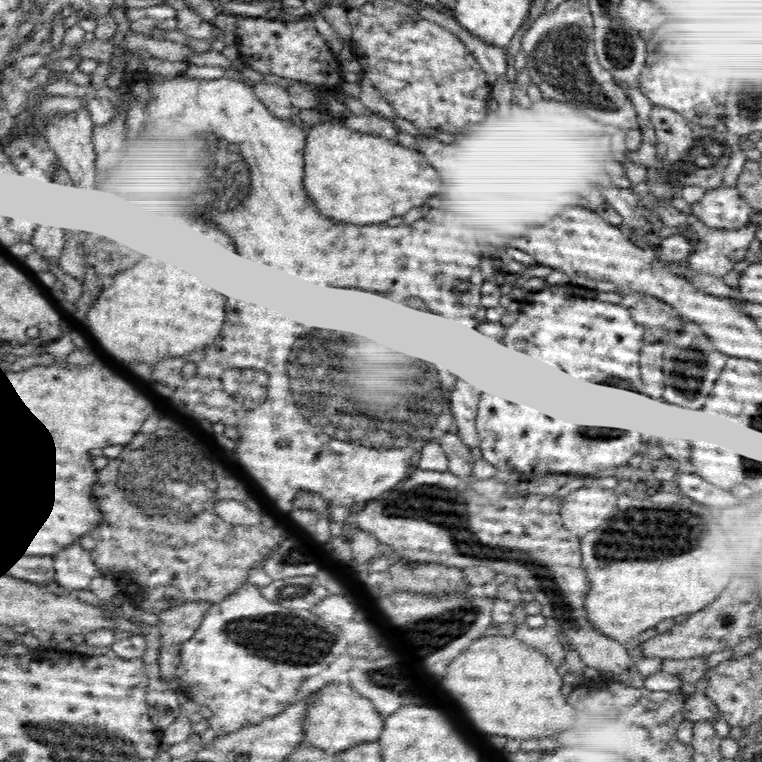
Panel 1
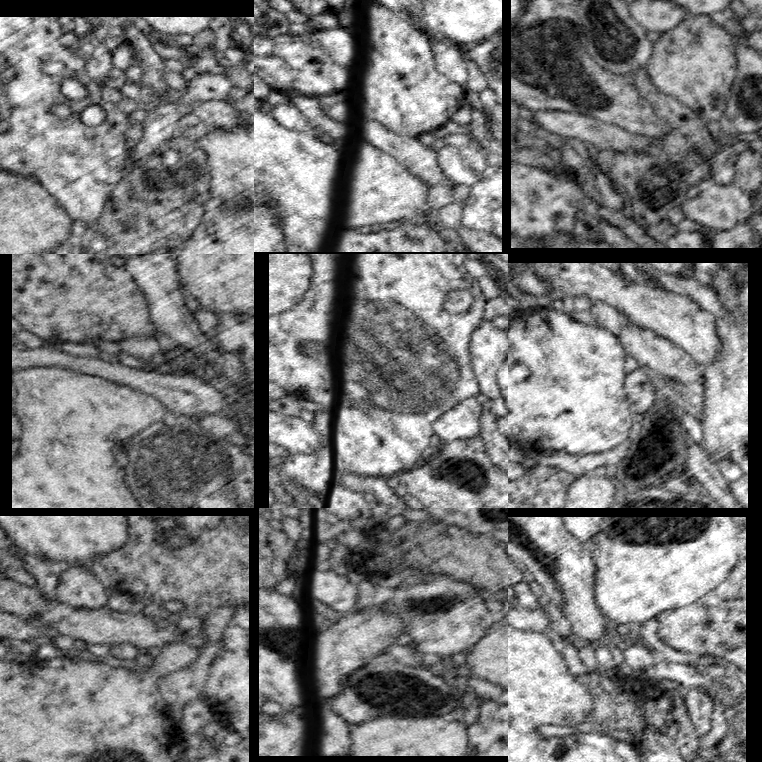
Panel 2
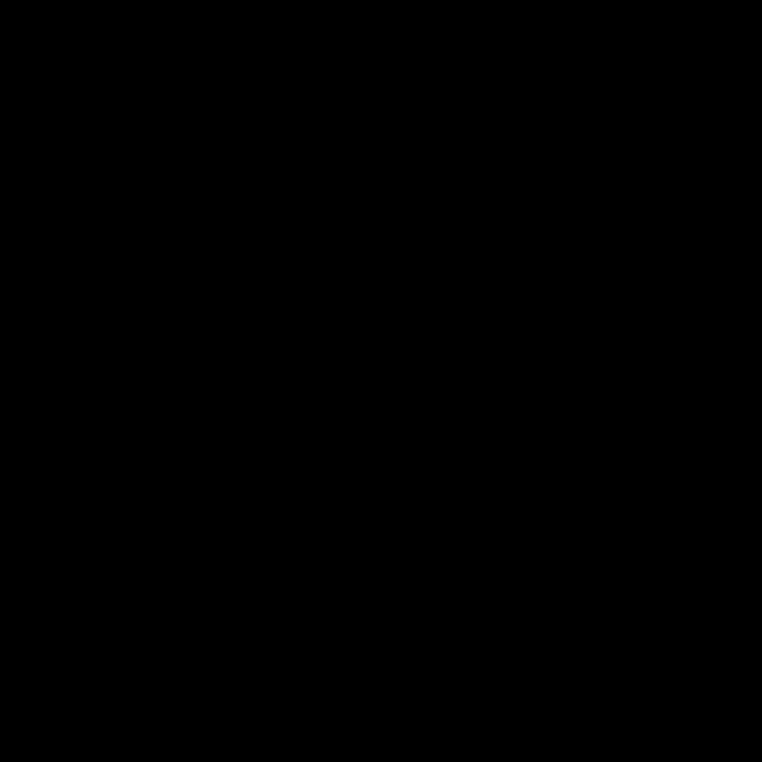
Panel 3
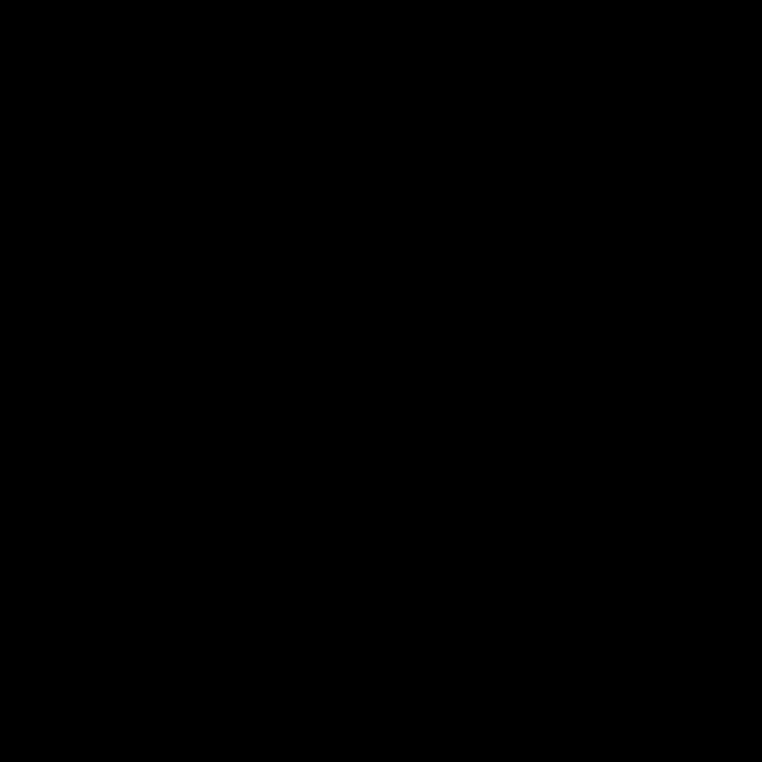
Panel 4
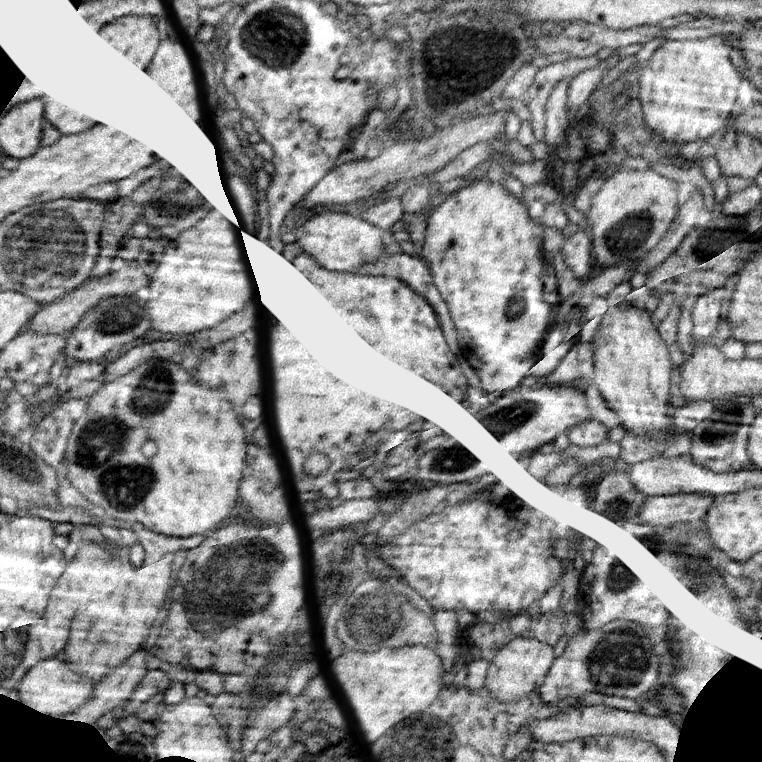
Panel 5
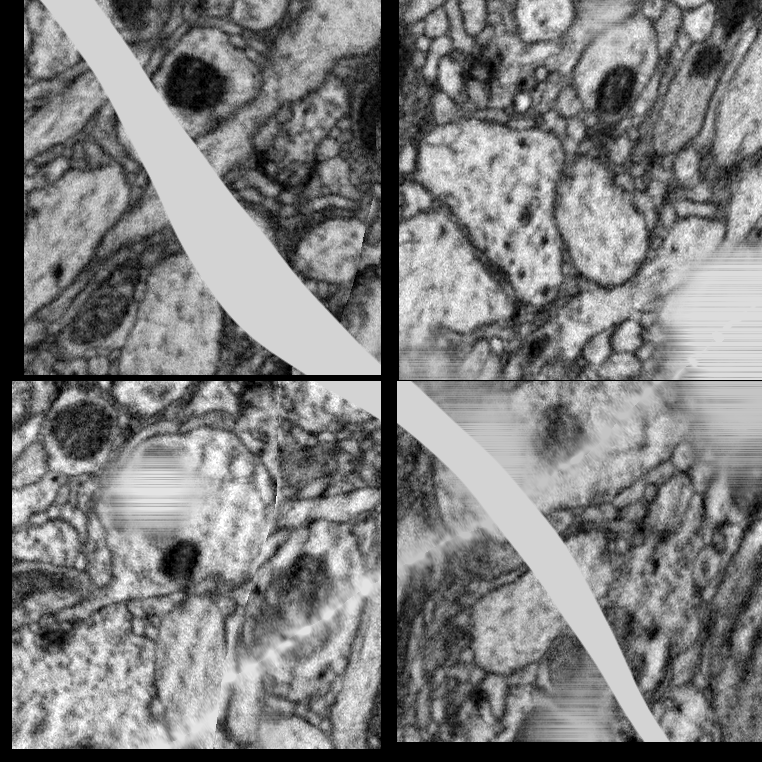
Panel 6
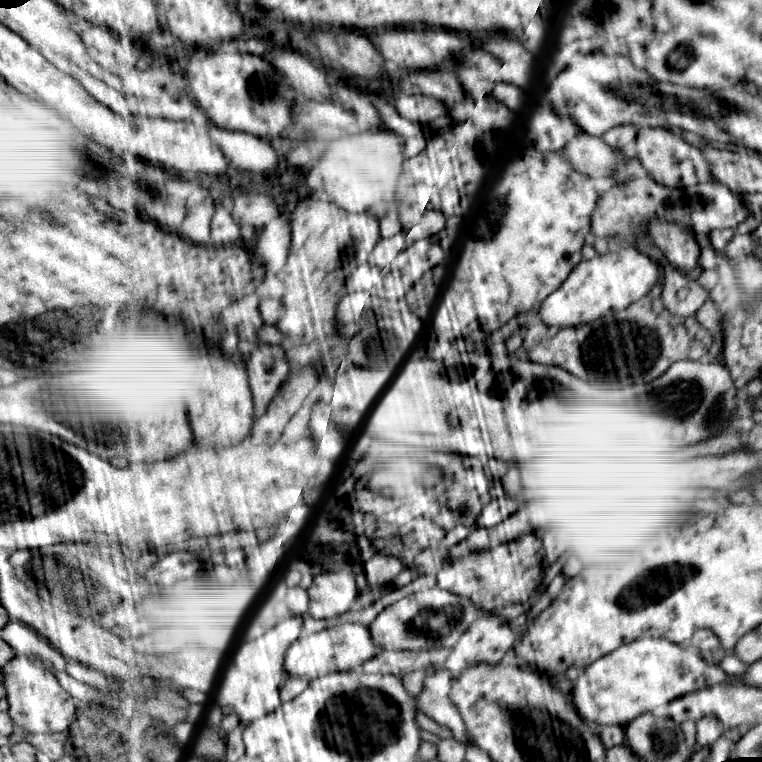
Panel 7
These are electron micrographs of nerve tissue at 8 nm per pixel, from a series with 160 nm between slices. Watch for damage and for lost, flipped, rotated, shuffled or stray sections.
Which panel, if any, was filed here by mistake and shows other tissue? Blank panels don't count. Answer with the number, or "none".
7

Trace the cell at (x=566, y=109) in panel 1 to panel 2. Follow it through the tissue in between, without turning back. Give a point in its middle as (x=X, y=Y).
(x=606, y=137)

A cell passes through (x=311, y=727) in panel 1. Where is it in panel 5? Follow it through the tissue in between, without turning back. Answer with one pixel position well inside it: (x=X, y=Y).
(x=741, y=524)

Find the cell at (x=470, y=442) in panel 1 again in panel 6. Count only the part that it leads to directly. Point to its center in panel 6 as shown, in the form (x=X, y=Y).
(x=336, y=251)

